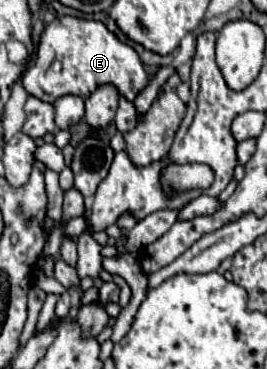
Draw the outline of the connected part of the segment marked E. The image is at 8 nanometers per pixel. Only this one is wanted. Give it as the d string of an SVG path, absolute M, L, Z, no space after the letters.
M62 16L44 28L36 62L26 70L22 84L28 94L42 102L54 102L66 94L88 98L102 84L114 86L120 96L134 102L148 86L148 80L150 78L134 48L120 42L102 22Z

